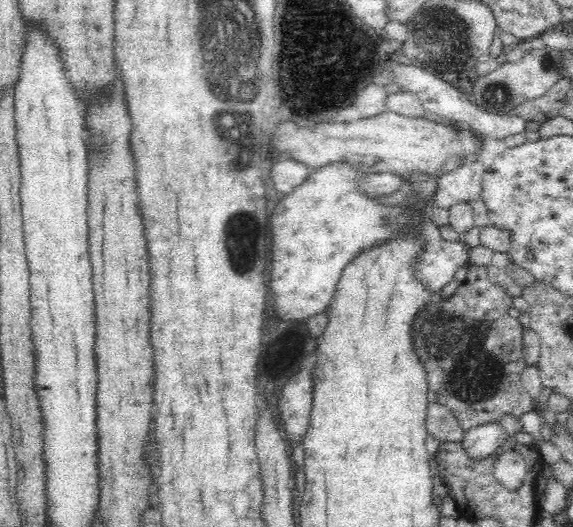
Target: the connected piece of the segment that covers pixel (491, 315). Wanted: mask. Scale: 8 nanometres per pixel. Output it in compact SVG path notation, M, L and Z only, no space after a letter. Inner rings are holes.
M469 264L466 280L454 291L453 295L445 299L441 297L427 299L429 303L425 303L423 307L419 307L419 311L415 313L415 317L413 317L413 321L411 321L411 344L413 344L413 353L417 355L419 362L423 364L423 368L425 368L425 372L427 372L428 389L435 392L437 402L444 404L447 409L451 410L451 413L459 420L465 432L469 431L471 428L477 427L477 425L483 425L483 423L487 423L487 421L494 421L495 419L500 420L505 413L511 413L511 415L519 417L519 415L536 408L535 399L531 398L527 390L521 386L521 371L528 365L525 363L525 358L523 358L523 344L521 339L523 326L518 319L509 315L509 308L512 307L511 299L512 297L510 293L507 293L507 290L501 289L498 284L495 284L489 279L486 266Z

